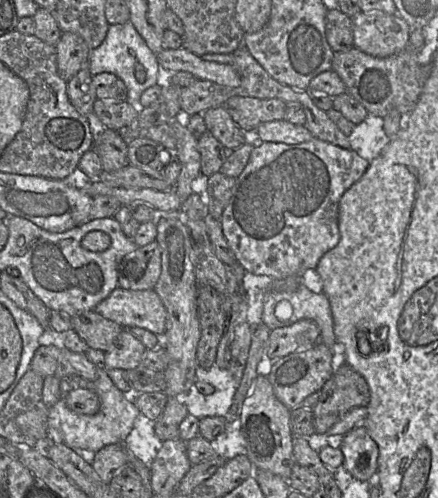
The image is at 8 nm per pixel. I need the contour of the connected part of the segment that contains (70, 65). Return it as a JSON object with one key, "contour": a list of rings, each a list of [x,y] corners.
{"contour":[[[70,32],[62,33],[56,44],[59,76],[68,83],[86,65],[90,51],[80,36]]]}

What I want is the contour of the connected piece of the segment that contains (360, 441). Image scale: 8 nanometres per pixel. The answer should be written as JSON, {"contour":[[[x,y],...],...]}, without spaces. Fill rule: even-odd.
{"contour":[[[363,425],[348,431],[339,447],[343,453],[342,466],[356,479],[368,481],[377,471],[379,450]]]}

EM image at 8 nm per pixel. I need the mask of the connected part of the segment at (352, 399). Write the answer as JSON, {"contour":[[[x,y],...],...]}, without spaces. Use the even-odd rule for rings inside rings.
{"contour":[[[346,363],[340,364],[320,390],[318,403],[312,408],[315,433],[327,432],[349,410],[366,407],[370,400],[370,389],[365,378]]]}

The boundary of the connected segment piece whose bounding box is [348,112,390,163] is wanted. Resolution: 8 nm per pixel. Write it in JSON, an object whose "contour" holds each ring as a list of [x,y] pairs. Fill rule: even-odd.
{"contour":[[[369,112],[364,121],[355,125],[348,139],[350,149],[369,163],[381,154],[390,140],[383,129],[383,118]]]}

